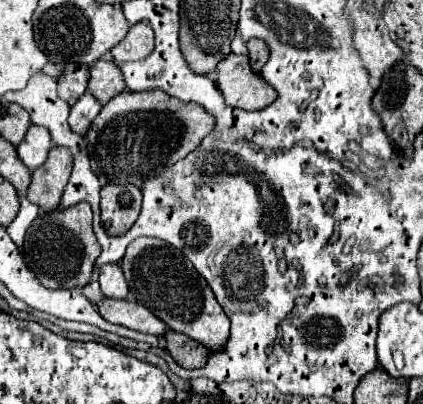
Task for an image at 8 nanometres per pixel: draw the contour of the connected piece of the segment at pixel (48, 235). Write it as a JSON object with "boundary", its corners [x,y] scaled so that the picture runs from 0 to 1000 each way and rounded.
{"boundary":[[[191,498],[158,517],[130,517],[87,537],[59,577],[54,601],[54,636],[83,686],[111,715],[168,715],[168,710],[201,710],[220,676],[225,641],[239,626],[229,587],[215,562],[215,512],[210,502]]]}

